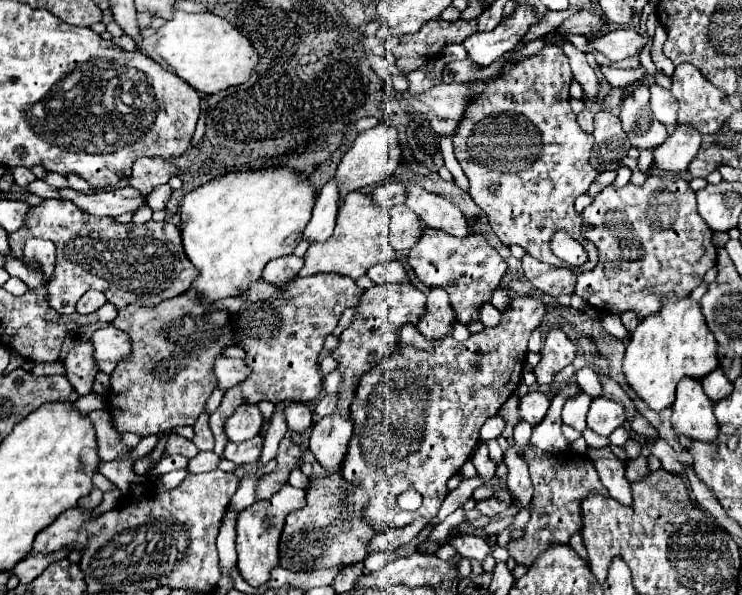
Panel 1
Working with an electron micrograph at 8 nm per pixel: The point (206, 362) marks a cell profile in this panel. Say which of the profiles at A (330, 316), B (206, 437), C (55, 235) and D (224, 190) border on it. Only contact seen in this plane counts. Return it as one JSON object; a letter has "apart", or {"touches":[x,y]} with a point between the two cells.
{"A":{"touches":[228,319]},"B":{"touches":[197,418]},"C":{"touches":[154,304]},"D":{"touches":[197,299]}}

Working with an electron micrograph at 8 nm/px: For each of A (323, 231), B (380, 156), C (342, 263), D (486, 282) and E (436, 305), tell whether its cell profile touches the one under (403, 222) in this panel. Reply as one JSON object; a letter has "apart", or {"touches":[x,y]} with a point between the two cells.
{"A":"apart","B":"apart","C":{"touches":[393,247]},"D":{"touches":[417,241]},"E":"apart"}

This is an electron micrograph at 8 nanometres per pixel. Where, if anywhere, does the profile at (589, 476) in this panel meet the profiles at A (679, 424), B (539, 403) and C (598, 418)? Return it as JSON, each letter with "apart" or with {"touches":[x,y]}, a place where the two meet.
{"A":"apart","B":{"touches":[527,422]},"C":"apart"}

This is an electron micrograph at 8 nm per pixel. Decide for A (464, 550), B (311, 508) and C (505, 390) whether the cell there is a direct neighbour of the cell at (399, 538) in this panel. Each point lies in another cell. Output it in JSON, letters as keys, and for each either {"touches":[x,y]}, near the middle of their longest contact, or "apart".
{"A":"apart","B":{"touches":[371,543]},"C":{"touches":[404,526]}}

